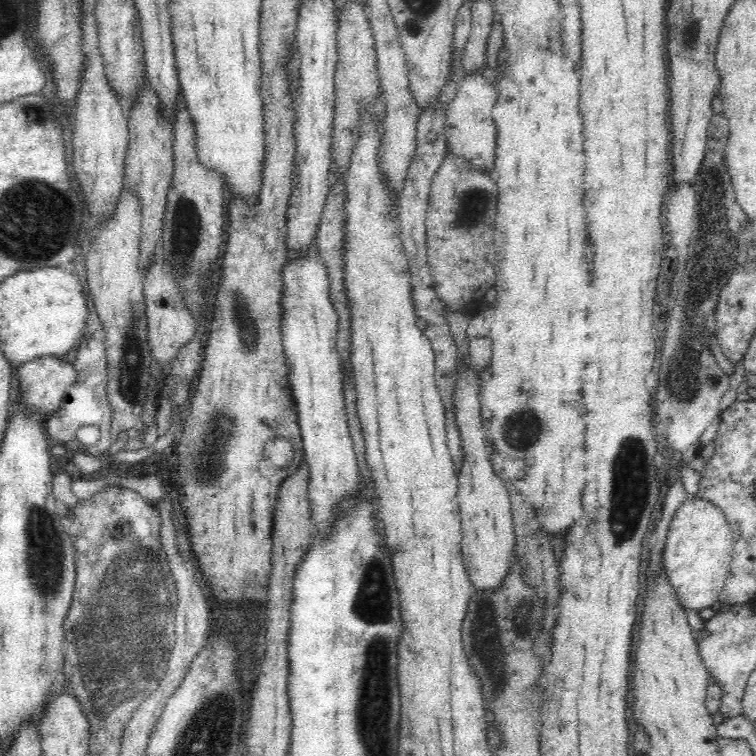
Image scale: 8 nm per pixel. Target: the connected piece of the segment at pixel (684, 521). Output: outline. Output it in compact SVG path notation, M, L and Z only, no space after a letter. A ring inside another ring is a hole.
M690 497L672 516L662 547L661 566L684 609L699 612L719 600L731 565L735 540L722 511L706 499Z

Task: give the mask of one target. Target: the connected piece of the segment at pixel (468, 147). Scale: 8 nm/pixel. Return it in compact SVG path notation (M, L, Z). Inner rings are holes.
M481 74L462 76L458 80L455 95L445 110L445 137L447 152L465 158L471 166L490 173L495 168L496 123L492 119L492 108L498 102L498 89L488 83Z

